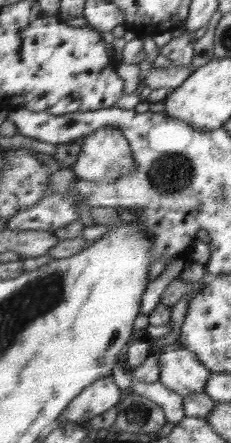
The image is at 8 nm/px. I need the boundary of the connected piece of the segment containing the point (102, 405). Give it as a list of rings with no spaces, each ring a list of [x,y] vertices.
[[[111,375],[101,378],[94,384],[87,386],[82,393],[64,409],[57,418],[58,422],[69,420],[79,425],[91,418],[118,406],[121,388],[112,380]]]

